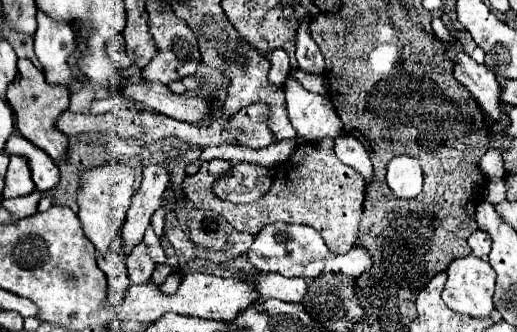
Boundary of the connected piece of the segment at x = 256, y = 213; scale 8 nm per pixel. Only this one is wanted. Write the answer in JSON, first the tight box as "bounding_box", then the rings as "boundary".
{"bounding_box":[184,141,364,254],"boundary":[[[325,141],[318,144],[298,144],[290,160],[276,164],[272,168],[272,186],[270,190],[252,204],[234,204],[220,200],[212,186],[230,172],[230,164],[224,160],[210,160],[202,168],[184,180],[184,194],[194,202],[196,208],[214,210],[222,214],[236,230],[258,234],[264,224],[284,220],[296,224],[308,224],[316,228],[334,254],[346,254],[358,242],[358,226],[362,218],[364,202],[364,182],[356,182],[356,172],[350,166],[344,166],[334,154],[334,142]]]}

